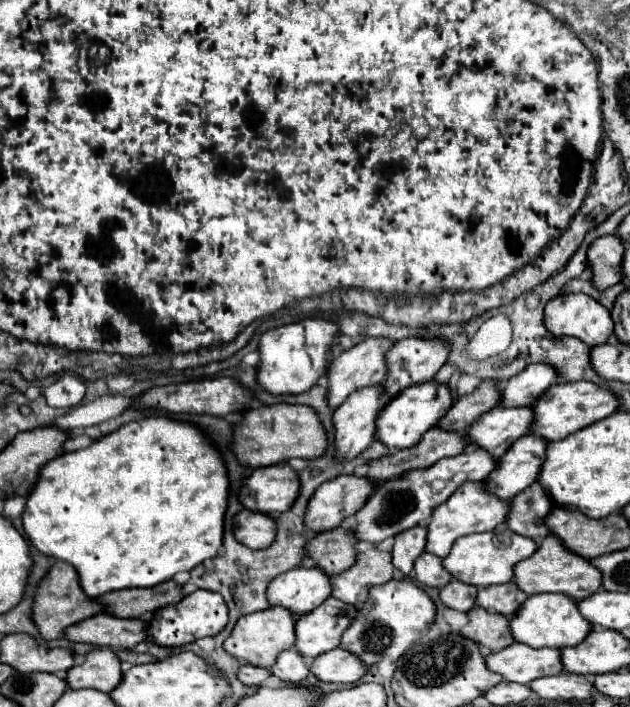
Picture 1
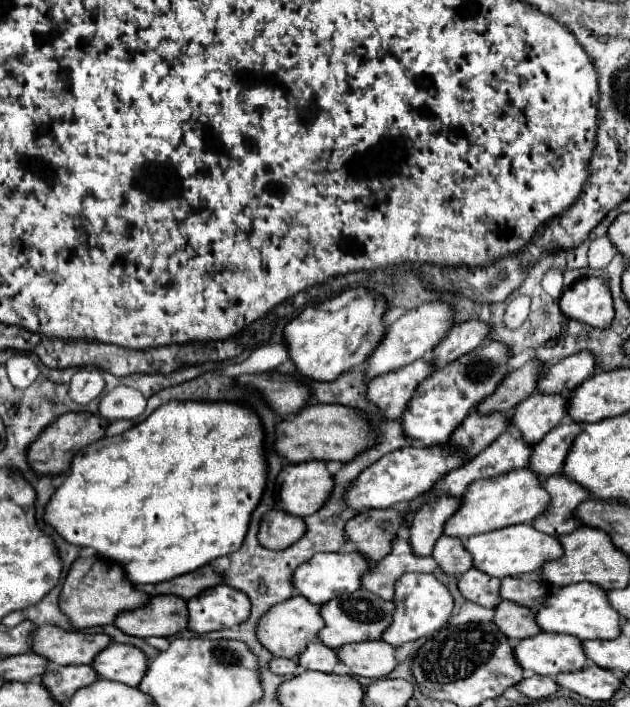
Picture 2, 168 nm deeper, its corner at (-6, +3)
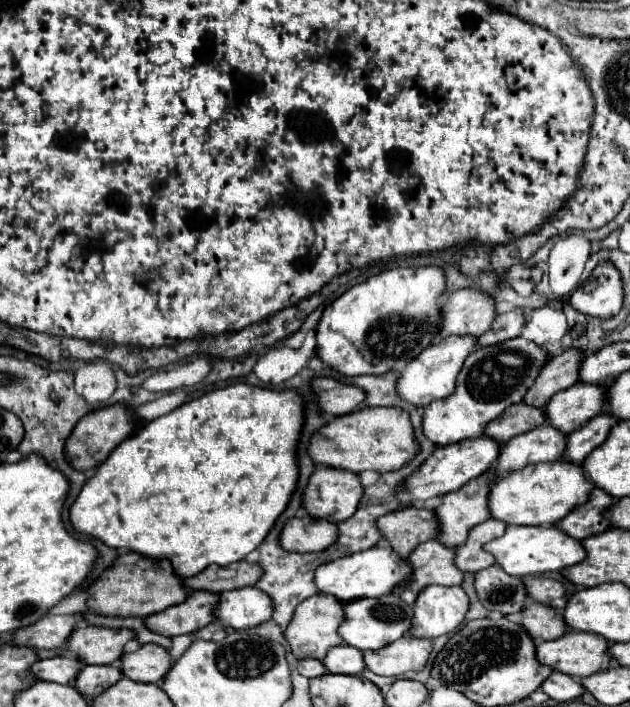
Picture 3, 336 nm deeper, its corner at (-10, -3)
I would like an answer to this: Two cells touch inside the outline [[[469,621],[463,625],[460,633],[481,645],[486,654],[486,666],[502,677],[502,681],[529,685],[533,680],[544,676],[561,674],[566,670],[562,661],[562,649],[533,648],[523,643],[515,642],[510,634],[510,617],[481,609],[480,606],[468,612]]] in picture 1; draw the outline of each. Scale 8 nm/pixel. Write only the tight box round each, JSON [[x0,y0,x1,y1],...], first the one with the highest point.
[[460,605,515,654],[486,642,566,685]]

